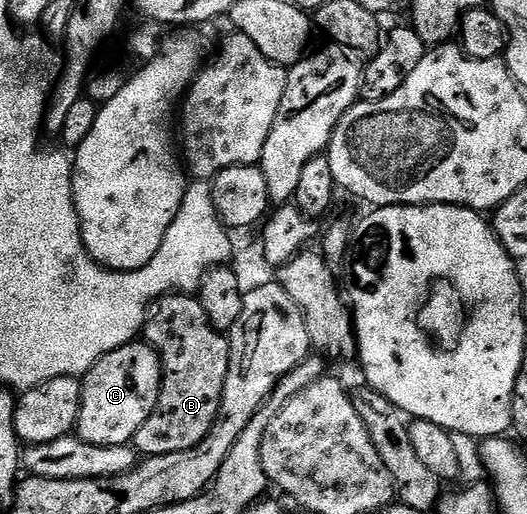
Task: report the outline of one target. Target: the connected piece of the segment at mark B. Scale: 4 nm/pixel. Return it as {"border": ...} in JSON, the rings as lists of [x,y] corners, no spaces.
{"border":[[[170,293],[150,303],[143,339],[161,356],[161,392],[151,417],[139,425],[132,446],[141,457],[191,449],[207,437],[219,413],[229,368],[229,340],[211,325],[200,298],[189,293]]]}

